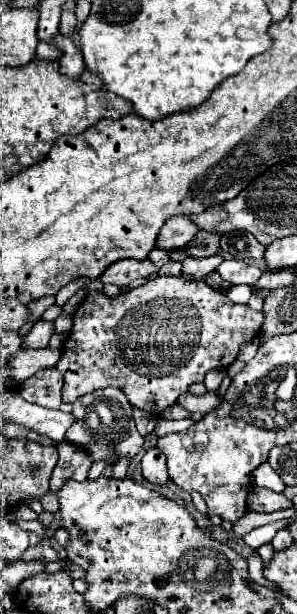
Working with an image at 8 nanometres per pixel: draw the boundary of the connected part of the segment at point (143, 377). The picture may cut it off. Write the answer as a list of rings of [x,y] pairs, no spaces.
[[[161,276],[161,278],[155,278],[139,288],[131,288],[127,292],[121,292],[117,298],[107,298],[103,292],[89,292],[87,298],[79,304],[79,308],[75,310],[73,314],[73,328],[71,328],[71,334],[65,338],[63,342],[63,352],[61,352],[61,358],[59,362],[55,364],[55,368],[63,374],[63,402],[69,402],[73,404],[77,398],[81,398],[83,394],[89,394],[97,388],[107,388],[107,386],[115,386],[119,390],[123,390],[123,394],[127,396],[127,400],[131,402],[131,406],[143,410],[143,412],[149,412],[151,416],[159,418],[163,410],[167,410],[169,406],[173,406],[177,402],[177,398],[181,394],[187,392],[187,388],[195,382],[203,382],[205,374],[213,368],[227,368],[235,362],[237,358],[237,352],[239,352],[239,346],[243,342],[249,342],[253,340],[257,334],[259,334],[259,326],[263,324],[263,312],[255,312],[251,310],[247,304],[233,304],[225,294],[221,294],[219,290],[207,286],[205,282],[185,282],[177,276]]]

